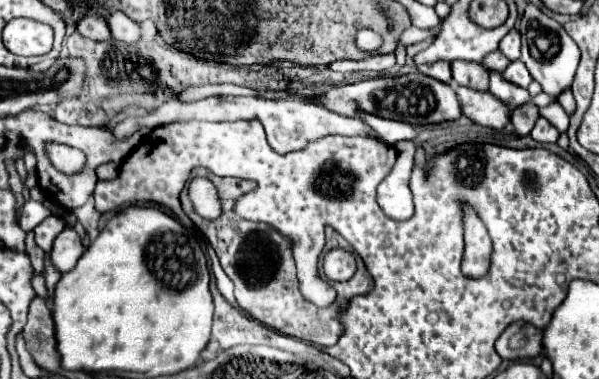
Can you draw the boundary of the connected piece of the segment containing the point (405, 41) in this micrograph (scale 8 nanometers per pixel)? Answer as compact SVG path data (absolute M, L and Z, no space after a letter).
M440 25L434 27L434 29L430 29L430 31L422 31L422 29L418 29L418 27L408 27L408 29L402 33L400 43L402 43L402 45L412 45L412 43L418 43L418 41L424 41L424 39L436 35L438 31L440 31Z

